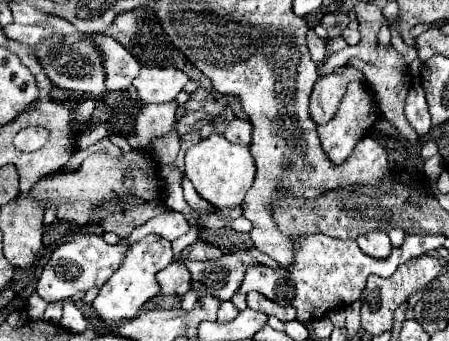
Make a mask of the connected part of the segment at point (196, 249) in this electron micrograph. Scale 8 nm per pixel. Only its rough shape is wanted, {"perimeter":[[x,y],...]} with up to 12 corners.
{"perimeter":[[195,241],[183,257],[191,261],[219,259],[223,251],[211,243]]}

